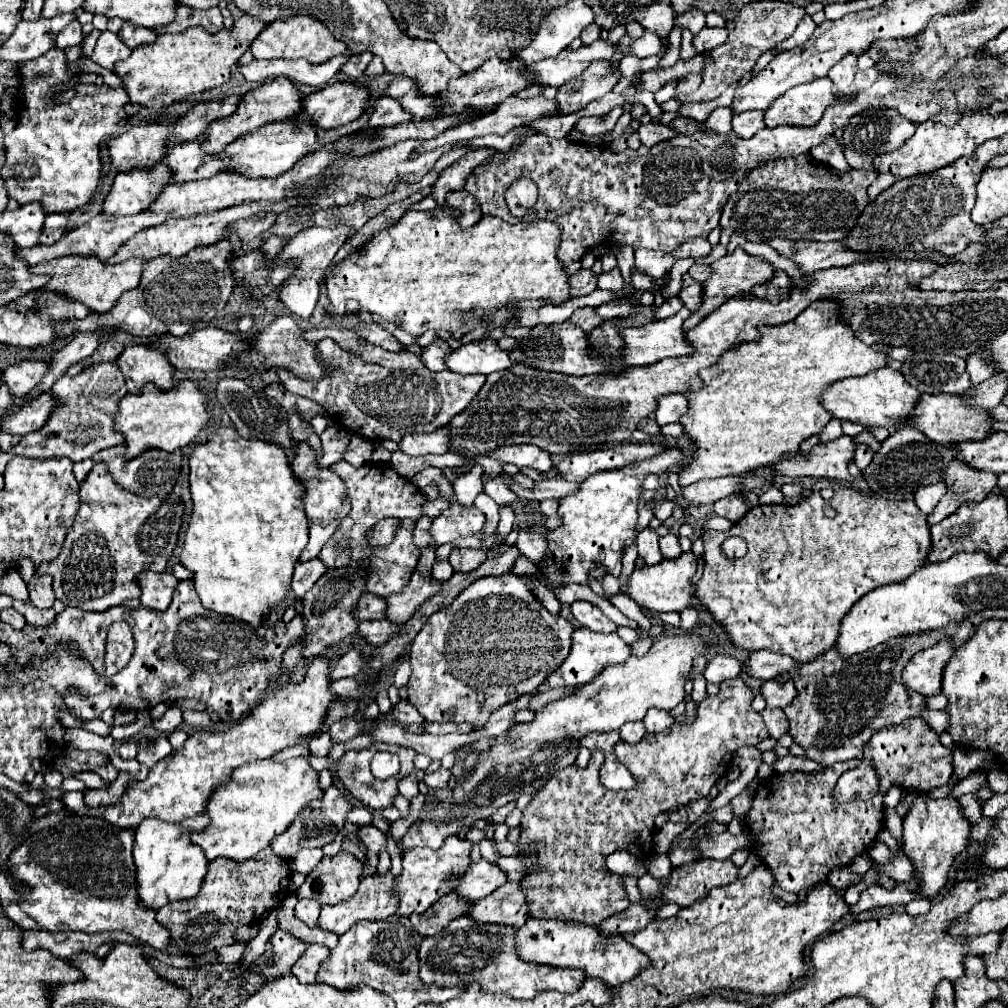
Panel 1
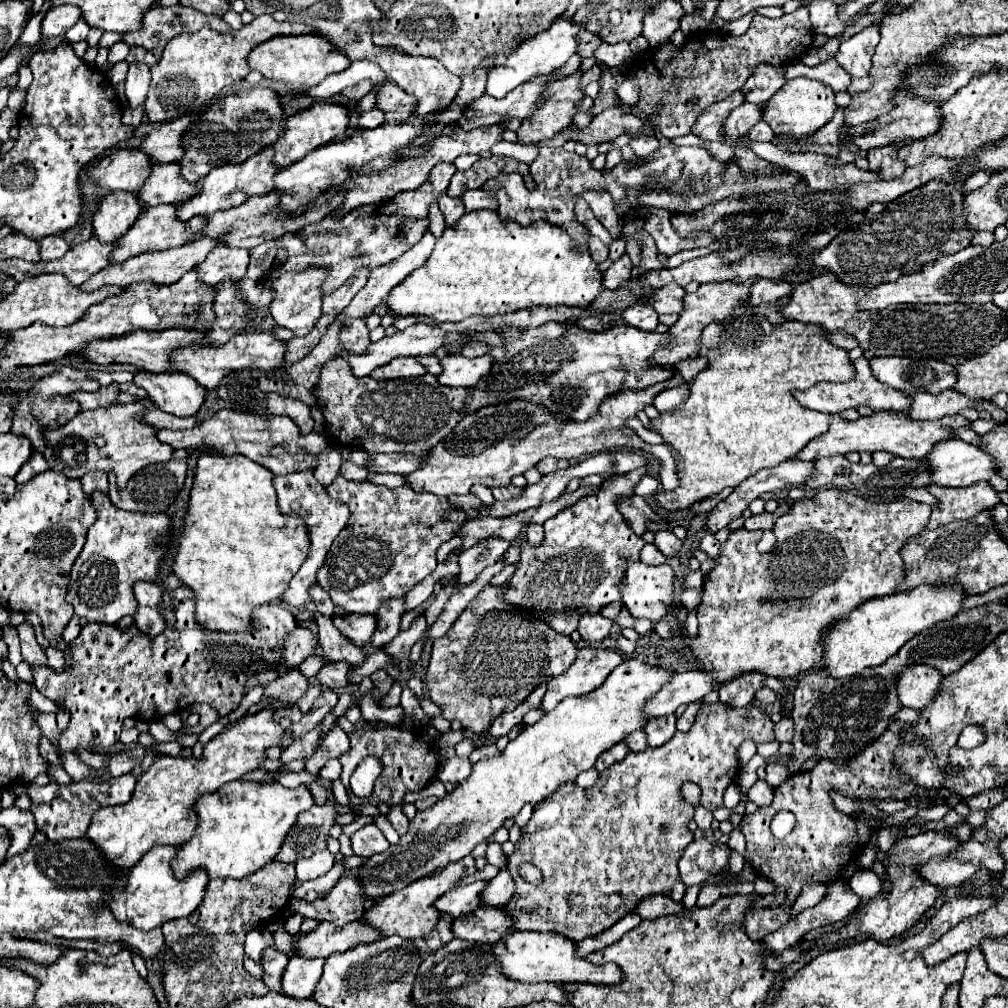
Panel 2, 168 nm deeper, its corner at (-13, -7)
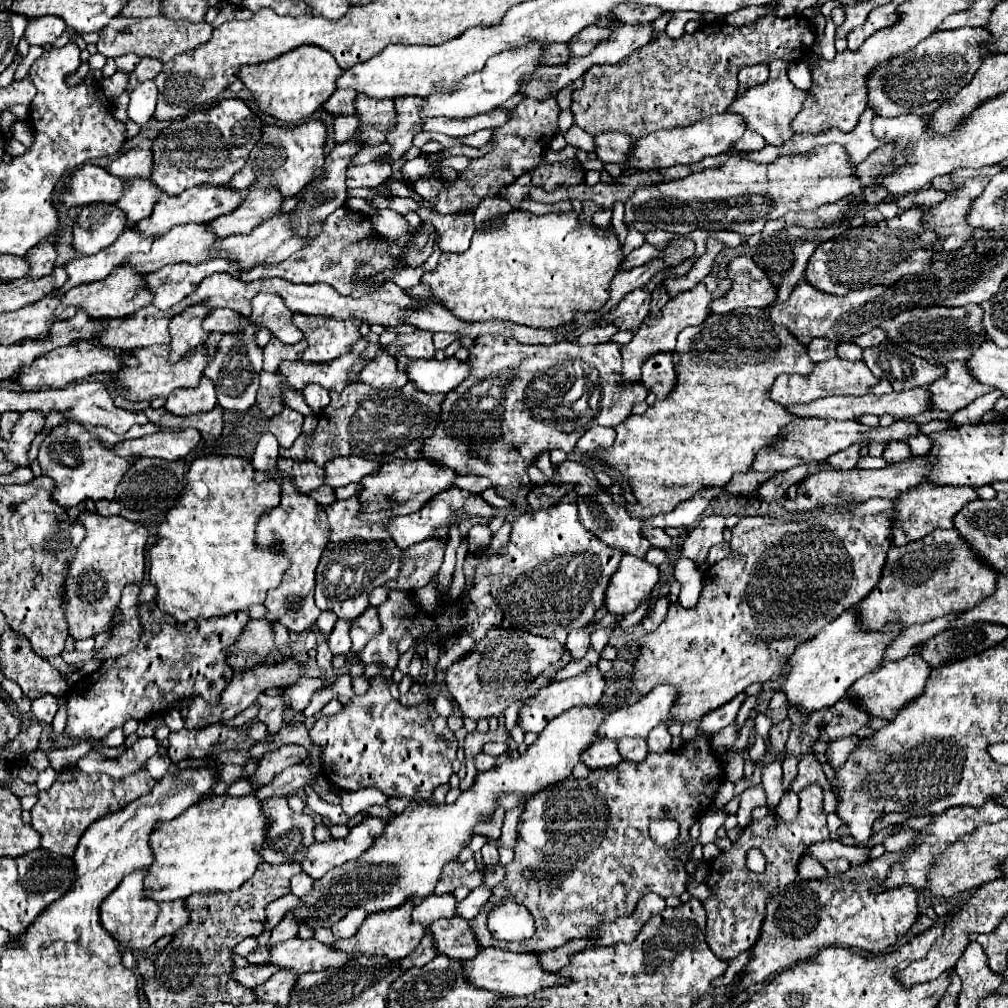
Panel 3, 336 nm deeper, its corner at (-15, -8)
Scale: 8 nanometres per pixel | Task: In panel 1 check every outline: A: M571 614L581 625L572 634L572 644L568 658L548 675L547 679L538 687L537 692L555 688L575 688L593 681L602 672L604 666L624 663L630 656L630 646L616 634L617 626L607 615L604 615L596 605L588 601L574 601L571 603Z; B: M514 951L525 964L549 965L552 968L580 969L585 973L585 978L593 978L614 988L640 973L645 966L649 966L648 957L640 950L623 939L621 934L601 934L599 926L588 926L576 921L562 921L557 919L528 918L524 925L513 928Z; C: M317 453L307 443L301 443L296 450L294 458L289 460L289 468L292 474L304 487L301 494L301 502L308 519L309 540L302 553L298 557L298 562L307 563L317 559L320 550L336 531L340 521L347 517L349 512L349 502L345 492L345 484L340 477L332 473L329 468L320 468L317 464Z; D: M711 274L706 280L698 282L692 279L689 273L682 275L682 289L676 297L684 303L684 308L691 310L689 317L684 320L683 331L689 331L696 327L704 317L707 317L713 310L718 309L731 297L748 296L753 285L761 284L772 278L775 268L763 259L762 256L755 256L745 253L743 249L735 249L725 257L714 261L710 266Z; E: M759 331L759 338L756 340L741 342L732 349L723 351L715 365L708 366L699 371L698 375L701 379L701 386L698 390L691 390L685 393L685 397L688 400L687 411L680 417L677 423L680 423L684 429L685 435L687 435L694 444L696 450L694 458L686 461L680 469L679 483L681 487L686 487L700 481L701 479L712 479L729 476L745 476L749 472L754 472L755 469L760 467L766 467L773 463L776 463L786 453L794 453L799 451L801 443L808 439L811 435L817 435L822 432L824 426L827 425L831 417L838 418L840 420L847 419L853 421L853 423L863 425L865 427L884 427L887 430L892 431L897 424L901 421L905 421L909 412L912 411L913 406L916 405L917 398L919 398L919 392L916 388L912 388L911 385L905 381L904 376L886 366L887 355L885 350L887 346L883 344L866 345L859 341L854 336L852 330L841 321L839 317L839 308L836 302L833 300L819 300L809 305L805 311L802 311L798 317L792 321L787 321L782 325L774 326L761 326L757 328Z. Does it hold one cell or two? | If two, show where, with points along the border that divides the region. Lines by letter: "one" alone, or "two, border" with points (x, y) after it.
A: two, border (580, 626), (585, 626), (599, 632), (614, 632)
B: one
C: one
D: two, border (701, 282), (700, 303), (691, 310)
E: two, border (885, 366), (830, 383), (820, 394), (819, 403), (831, 416)

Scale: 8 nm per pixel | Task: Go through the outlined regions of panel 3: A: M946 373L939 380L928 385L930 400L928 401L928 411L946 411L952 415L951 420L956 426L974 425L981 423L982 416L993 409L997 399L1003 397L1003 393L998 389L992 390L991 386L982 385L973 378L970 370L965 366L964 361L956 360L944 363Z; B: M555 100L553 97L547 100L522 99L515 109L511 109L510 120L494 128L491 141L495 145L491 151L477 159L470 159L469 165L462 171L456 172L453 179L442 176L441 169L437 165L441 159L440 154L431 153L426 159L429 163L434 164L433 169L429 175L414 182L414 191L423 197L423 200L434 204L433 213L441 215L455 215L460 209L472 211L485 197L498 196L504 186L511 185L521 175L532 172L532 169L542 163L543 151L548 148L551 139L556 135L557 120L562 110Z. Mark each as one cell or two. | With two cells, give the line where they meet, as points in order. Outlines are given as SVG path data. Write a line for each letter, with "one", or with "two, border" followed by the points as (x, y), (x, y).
A: two, border (991, 390), (978, 396), (952, 415)
B: one

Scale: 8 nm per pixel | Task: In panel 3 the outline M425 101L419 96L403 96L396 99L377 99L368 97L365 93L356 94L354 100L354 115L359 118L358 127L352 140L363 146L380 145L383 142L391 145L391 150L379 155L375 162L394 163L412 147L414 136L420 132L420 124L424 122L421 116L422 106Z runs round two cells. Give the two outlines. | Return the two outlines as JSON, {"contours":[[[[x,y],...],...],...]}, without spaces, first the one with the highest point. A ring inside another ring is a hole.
{"contours":[[[[365,93],[356,94],[354,115],[359,118],[359,123],[352,140],[363,146],[385,142],[385,136],[396,125],[394,100],[388,98],[377,99]]],[[[403,96],[394,99],[396,125],[385,136],[385,142],[391,145],[391,150],[379,155],[375,162],[394,163],[412,147],[414,136],[420,132],[420,124],[424,122],[421,116],[425,101],[419,96]]]]}

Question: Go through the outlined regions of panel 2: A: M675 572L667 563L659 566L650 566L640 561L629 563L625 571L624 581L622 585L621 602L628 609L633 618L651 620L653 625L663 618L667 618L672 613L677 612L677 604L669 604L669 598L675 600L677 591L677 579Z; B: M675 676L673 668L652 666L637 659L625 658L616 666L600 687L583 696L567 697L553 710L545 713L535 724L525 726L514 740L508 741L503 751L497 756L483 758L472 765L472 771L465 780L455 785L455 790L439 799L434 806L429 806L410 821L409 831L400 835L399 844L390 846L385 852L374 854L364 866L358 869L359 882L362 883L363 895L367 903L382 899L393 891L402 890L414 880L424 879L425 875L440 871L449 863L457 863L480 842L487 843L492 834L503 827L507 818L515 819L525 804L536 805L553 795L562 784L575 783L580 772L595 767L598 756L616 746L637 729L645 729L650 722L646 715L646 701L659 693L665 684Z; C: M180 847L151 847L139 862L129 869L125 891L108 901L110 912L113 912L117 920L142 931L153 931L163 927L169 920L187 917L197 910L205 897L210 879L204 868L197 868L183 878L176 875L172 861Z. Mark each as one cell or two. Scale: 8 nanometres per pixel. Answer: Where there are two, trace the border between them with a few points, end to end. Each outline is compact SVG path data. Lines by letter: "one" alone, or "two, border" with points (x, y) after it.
A: one
B: one
C: one

